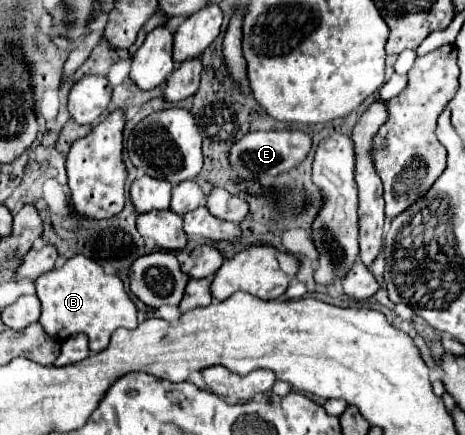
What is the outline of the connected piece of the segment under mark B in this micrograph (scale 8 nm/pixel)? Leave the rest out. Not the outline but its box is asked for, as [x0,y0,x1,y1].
[35,256,137,352]

